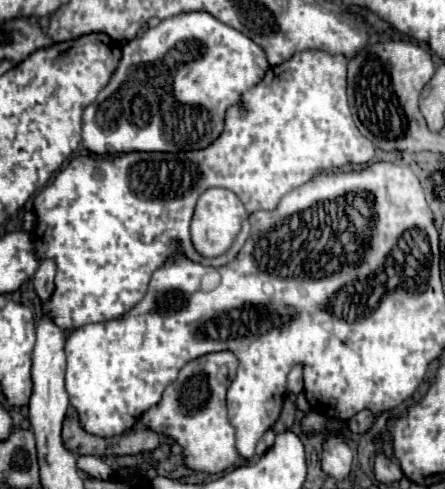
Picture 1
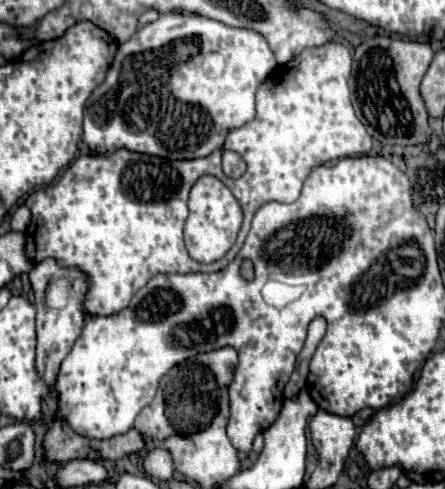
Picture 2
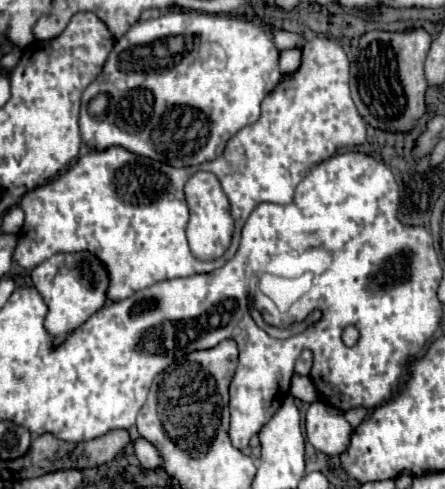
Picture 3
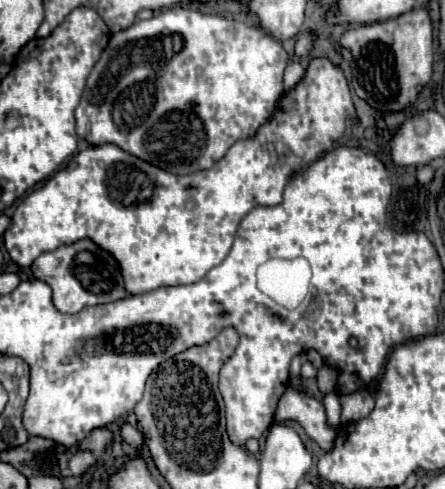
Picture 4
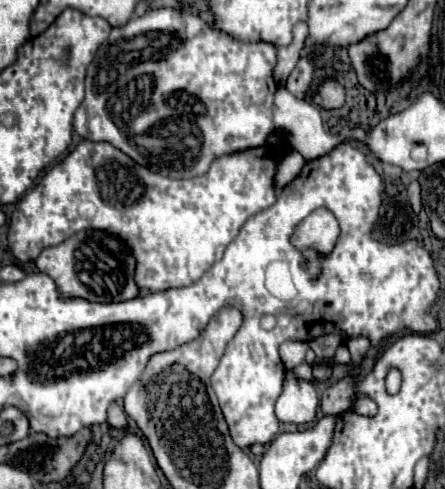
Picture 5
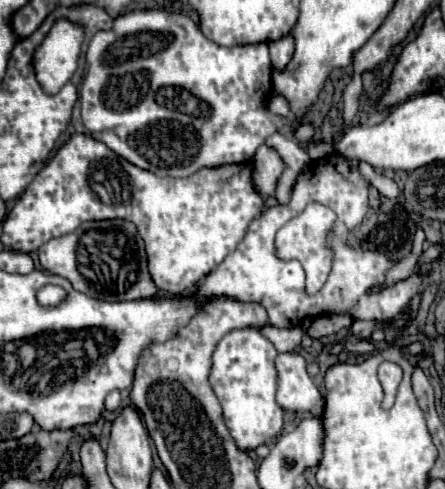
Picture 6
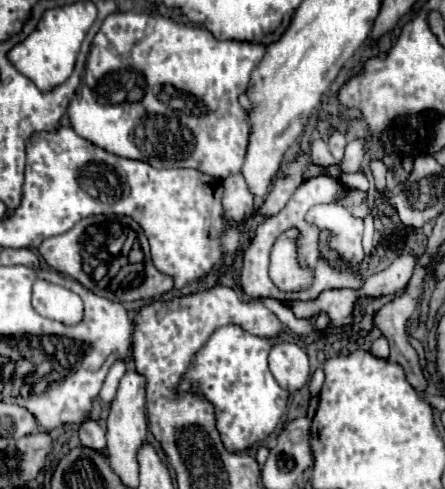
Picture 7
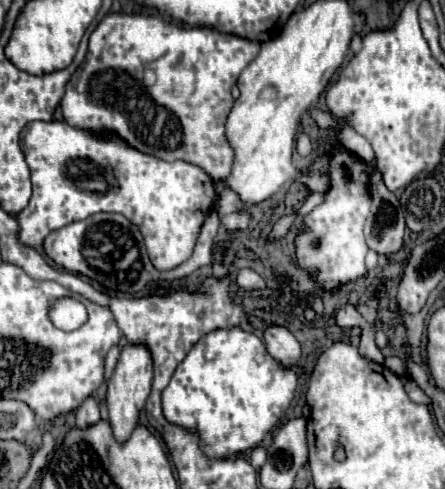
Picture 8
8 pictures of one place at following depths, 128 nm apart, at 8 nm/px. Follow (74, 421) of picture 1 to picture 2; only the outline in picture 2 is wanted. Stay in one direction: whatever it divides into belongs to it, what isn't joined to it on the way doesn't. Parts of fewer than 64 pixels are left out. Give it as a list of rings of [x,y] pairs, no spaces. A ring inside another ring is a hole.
[[[54,420],[46,430],[44,442],[44,458],[50,464],[66,464],[74,458],[86,458],[90,452],[90,440],[78,436],[64,420]]]

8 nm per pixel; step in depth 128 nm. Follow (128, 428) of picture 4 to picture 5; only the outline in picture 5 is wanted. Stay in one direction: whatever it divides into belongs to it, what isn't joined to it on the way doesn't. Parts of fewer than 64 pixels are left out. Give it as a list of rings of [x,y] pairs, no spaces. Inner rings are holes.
[[[112,402],[108,406],[108,424],[112,424],[118,430],[126,430],[128,422],[126,422],[126,412],[118,402]]]

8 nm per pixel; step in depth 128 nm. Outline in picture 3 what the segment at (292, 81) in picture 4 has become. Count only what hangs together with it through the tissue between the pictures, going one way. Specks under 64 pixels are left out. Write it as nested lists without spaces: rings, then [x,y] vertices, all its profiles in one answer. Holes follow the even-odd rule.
[[[300,49],[284,51],[280,54],[280,70],[284,76],[290,76],[300,66],[302,52]]]

